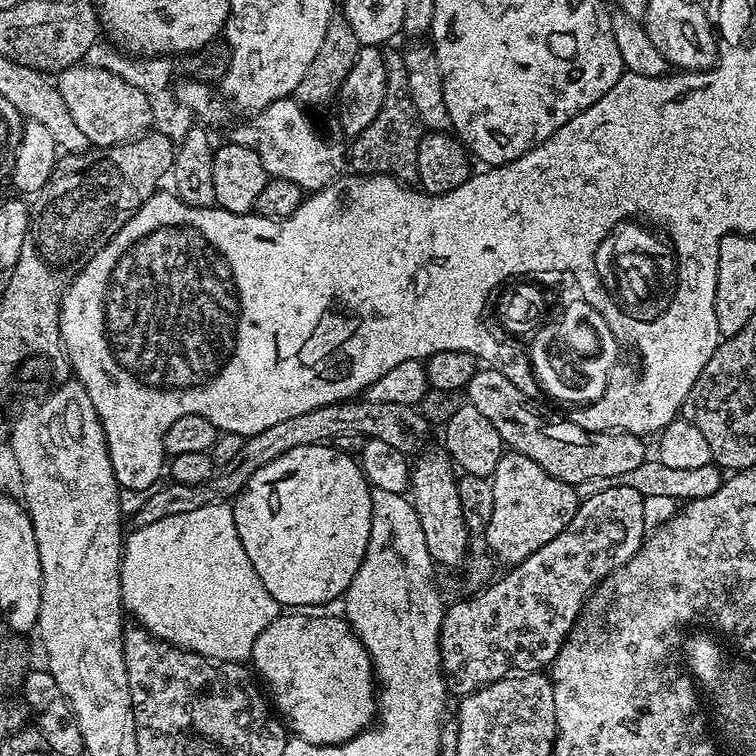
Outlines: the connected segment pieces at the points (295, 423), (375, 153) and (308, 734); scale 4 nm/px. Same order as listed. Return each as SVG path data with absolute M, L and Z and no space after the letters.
M364 398L359 402L341 402L322 406L318 410L306 410L306 414L286 418L286 422L277 422L275 426L247 437L238 454L228 460L211 480L192 486L192 508L198 510L198 506L231 501L243 492L250 477L262 470L266 462L274 462L274 458L282 458L286 450L294 450L298 446L326 444L338 434L362 434L369 440L386 442L399 452L416 454L427 445L424 443L428 440L428 431L430 425L419 407L402 402L370 402Z
M387 51L384 55L387 70L386 97L374 121L351 141L348 164L357 175L391 175L400 183L417 181L418 142L424 133L421 119L409 92L408 67L401 51Z
M282 614L270 622L254 642L250 664L268 683L275 711L284 715L283 723L299 739L311 744L344 744L365 731L378 712L372 659L347 619L312 615L316 614Z

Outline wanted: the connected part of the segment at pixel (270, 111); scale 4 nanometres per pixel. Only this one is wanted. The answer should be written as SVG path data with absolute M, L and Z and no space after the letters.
M295 98L276 100L262 111L244 118L241 124L234 125L230 140L233 144L253 148L258 158L262 158L262 166L269 177L286 178L311 194L341 175L340 163L345 163L346 156L316 133L311 118L304 112L307 112L305 105Z

